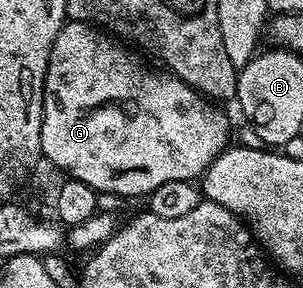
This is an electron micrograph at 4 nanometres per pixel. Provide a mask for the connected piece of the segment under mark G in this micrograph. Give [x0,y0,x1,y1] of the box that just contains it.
[42,20,232,199]

